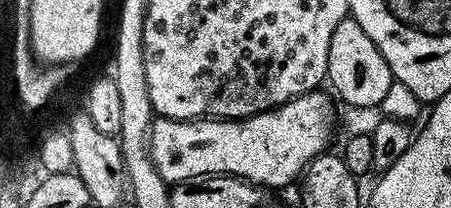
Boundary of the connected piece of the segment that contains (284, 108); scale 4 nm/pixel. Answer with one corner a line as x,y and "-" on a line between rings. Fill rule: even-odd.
320,89
312,90
272,110
264,110
261,114
252,114
250,118
240,120
180,122
174,118
154,117
153,127
149,129
149,158
166,184
187,182
190,178
214,174
232,174
235,178
243,178
262,188
296,183
310,160
330,149
329,141
333,138
337,114
333,111
334,99
328,93
321,93

